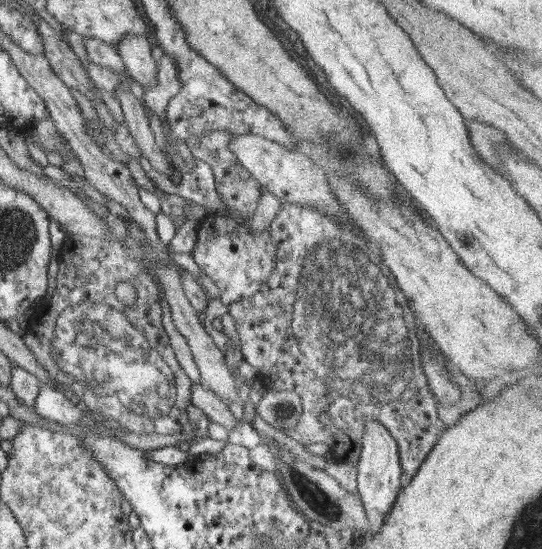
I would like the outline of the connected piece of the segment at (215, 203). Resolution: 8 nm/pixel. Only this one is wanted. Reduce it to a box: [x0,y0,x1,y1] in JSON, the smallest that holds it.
[176,159,225,214]

